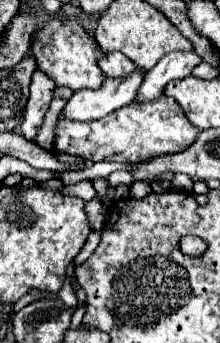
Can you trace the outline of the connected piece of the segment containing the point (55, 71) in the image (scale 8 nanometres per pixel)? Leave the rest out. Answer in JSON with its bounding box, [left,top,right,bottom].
[33,19,137,91]

